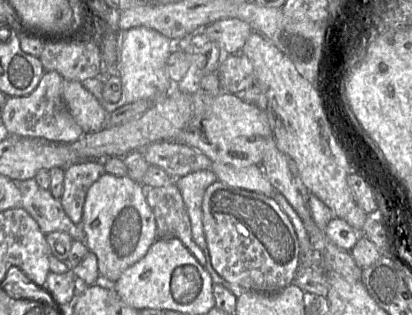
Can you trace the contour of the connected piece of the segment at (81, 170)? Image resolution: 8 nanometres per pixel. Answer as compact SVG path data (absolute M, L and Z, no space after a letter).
M89 160L69 165L64 172L64 189L60 202L72 222L80 225L87 191L106 171L102 160Z

